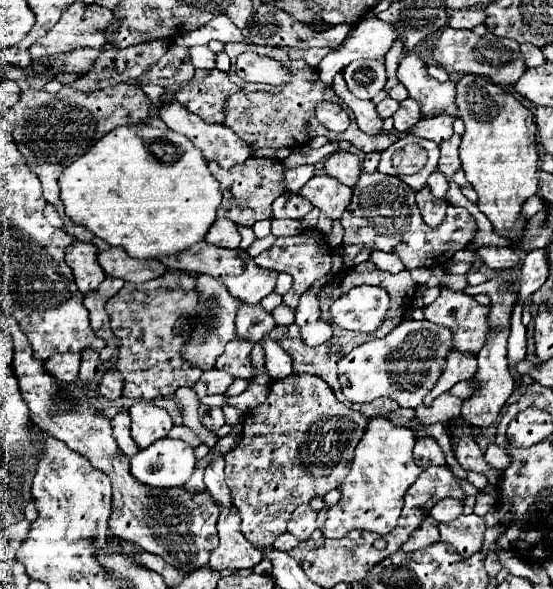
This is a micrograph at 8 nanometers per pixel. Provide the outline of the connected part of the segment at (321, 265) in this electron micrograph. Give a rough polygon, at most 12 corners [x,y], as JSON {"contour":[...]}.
{"contour":[[320,231],[278,237],[256,265],[294,275],[284,305],[332,271],[332,249]]}

